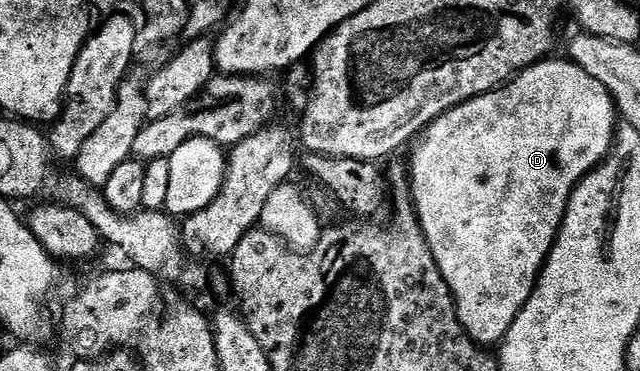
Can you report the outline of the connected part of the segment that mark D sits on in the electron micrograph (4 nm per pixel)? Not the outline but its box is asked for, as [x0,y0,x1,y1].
[410,59,618,346]

